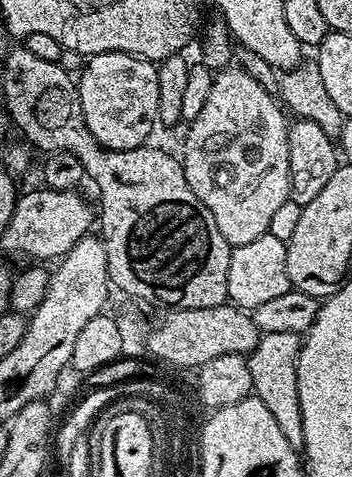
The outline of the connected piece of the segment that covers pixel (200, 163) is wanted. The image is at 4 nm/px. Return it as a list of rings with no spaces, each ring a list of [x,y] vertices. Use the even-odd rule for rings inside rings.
[[[230,65],[215,74],[214,84],[208,93],[208,101],[204,101],[204,109],[200,109],[200,117],[194,123],[189,124],[187,131],[190,132],[186,135],[186,152],[181,152],[180,155],[182,168],[188,177],[188,185],[192,185],[192,193],[196,193],[196,197],[200,197],[200,201],[204,201],[208,213],[212,213],[212,217],[216,217],[216,229],[220,229],[220,233],[224,233],[231,248],[248,245],[248,241],[256,241],[256,237],[267,234],[276,209],[280,209],[280,205],[284,205],[284,201],[290,197],[290,166],[288,165],[288,133],[290,128],[279,100],[265,92],[263,85],[254,80],[242,67]]]

